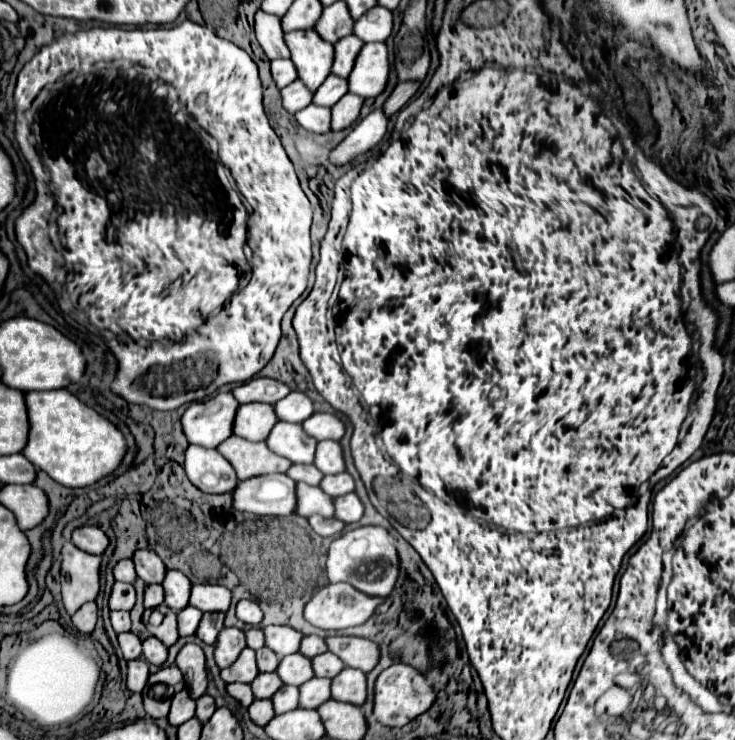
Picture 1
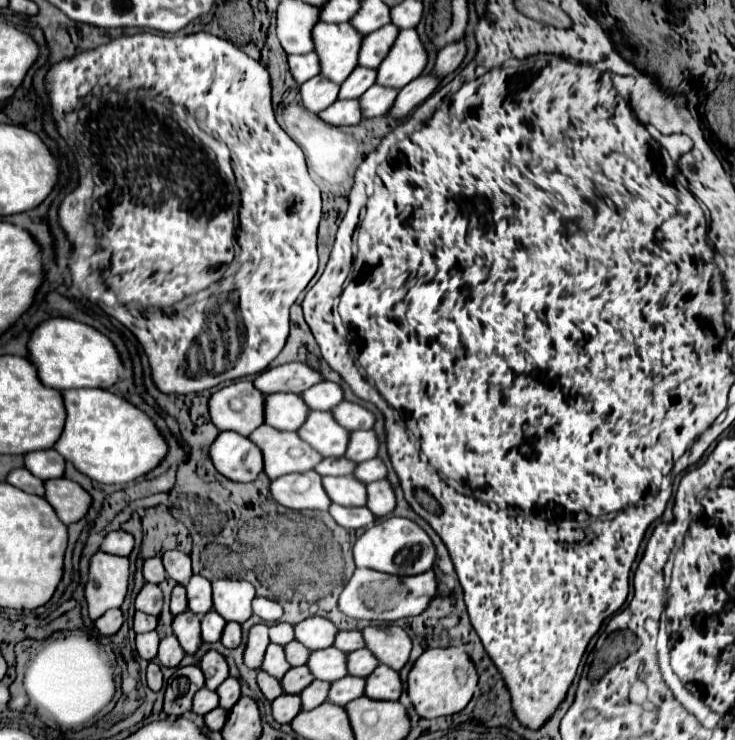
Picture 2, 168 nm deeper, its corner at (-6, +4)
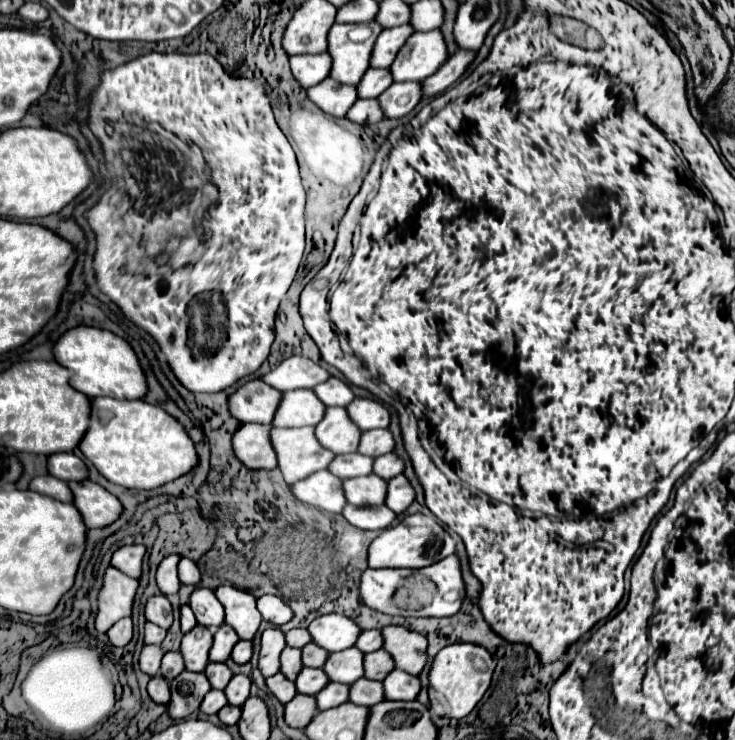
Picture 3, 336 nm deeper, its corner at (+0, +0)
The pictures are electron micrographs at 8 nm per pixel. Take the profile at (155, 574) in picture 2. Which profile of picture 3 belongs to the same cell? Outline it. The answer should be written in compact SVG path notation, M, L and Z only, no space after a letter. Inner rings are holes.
M174 554L160 562L158 572L156 572L156 582L162 594L176 594L180 590L180 580L178 580L178 560L180 558L182 556Z

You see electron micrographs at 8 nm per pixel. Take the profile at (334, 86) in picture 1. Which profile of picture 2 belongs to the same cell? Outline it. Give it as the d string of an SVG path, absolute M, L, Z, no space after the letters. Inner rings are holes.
M354 68L354 72L348 76L348 80L344 80L344 84L340 84L340 100L346 98L358 98L362 96L376 80L376 70L370 68Z

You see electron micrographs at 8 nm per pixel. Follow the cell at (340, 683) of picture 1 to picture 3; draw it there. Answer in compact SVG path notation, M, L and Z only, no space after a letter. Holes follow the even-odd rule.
M392 670L384 680L384 692L388 700L414 700L420 692L422 684L418 676L412 676L402 670Z

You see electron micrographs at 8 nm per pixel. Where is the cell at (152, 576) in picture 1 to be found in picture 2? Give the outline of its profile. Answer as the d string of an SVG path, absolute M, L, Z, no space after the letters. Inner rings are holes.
M172 550L172 552L164 552L162 556L162 564L166 568L166 576L176 580L178 584L186 584L192 576L192 566L190 566L190 556L180 552L180 550Z

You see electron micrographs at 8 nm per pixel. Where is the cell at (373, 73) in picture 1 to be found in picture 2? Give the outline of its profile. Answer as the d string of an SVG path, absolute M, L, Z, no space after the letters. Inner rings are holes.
M400 30L396 42L392 44L388 56L380 62L380 68L376 68L376 84L386 86L386 88L404 88L410 80L418 78L420 72L426 66L426 50L422 46L422 42L418 40L416 30Z

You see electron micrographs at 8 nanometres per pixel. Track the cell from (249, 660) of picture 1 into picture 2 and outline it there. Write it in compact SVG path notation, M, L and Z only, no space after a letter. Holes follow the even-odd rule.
M268 644L266 652L264 652L264 660L262 660L262 670L268 672L270 676L282 678L284 672L288 670L288 662L284 660L284 650L278 644Z

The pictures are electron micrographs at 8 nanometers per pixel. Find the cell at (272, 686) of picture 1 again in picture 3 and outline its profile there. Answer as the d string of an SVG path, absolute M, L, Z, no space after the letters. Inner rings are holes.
M304 668L296 678L296 688L302 694L316 694L328 684L328 676L322 668Z

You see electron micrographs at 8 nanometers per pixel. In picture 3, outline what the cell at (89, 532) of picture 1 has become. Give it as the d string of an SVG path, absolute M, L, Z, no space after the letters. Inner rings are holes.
M138 544L122 546L120 550L114 552L112 566L118 568L122 574L128 574L132 578L140 578L142 576L144 554L146 554L146 548L144 546L138 546Z

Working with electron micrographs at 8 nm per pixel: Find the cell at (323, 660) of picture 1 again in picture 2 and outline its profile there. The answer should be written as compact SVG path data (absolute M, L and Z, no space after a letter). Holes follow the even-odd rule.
M366 648L348 652L348 674L352 674L352 676L362 676L362 678L364 678L364 676L368 676L376 666L378 666L376 658L374 658Z

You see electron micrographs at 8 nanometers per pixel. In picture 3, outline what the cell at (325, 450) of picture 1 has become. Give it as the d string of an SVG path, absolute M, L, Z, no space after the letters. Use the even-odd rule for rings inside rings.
M368 430L362 434L358 452L376 458L376 456L392 452L394 446L396 446L396 440L390 430Z

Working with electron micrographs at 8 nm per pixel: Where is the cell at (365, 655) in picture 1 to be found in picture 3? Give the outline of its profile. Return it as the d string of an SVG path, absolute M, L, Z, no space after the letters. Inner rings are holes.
M386 626L382 628L384 650L392 654L396 668L408 674L420 674L426 666L426 636L420 632L408 630L404 626Z

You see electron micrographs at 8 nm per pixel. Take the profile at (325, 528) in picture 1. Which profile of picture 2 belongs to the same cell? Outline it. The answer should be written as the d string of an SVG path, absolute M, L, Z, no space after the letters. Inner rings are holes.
M332 504L328 508L328 512L336 520L336 524L340 524L342 528L362 528L376 520L376 516L364 506L362 508L346 508L346 506Z

